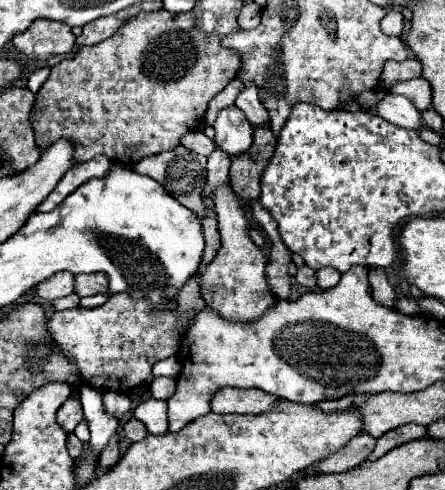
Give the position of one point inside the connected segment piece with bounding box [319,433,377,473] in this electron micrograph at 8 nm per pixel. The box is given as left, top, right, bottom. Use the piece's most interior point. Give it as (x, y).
(359, 447)

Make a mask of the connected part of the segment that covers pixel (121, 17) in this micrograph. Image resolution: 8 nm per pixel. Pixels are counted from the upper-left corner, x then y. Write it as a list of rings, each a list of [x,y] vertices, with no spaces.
[[[137,3],[137,7],[127,7],[125,11],[119,11],[117,15],[109,15],[105,19],[95,19],[93,23],[87,23],[83,27],[83,33],[77,37],[77,45],[95,45],[103,39],[109,39],[119,31],[131,17],[135,17],[141,11],[157,11],[163,3]]]

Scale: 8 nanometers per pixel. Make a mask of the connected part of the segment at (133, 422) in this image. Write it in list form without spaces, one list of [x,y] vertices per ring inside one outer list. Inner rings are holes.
[[[129,419],[125,425],[123,425],[123,433],[127,439],[131,441],[141,441],[147,437],[147,431],[145,431],[145,425],[137,419]]]

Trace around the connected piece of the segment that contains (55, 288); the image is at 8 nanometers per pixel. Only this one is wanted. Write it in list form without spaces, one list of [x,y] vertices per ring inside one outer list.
[[[61,271],[61,273],[45,279],[43,283],[35,285],[35,293],[41,299],[47,299],[47,301],[53,301],[53,299],[59,299],[59,297],[71,295],[73,293],[73,273]]]

